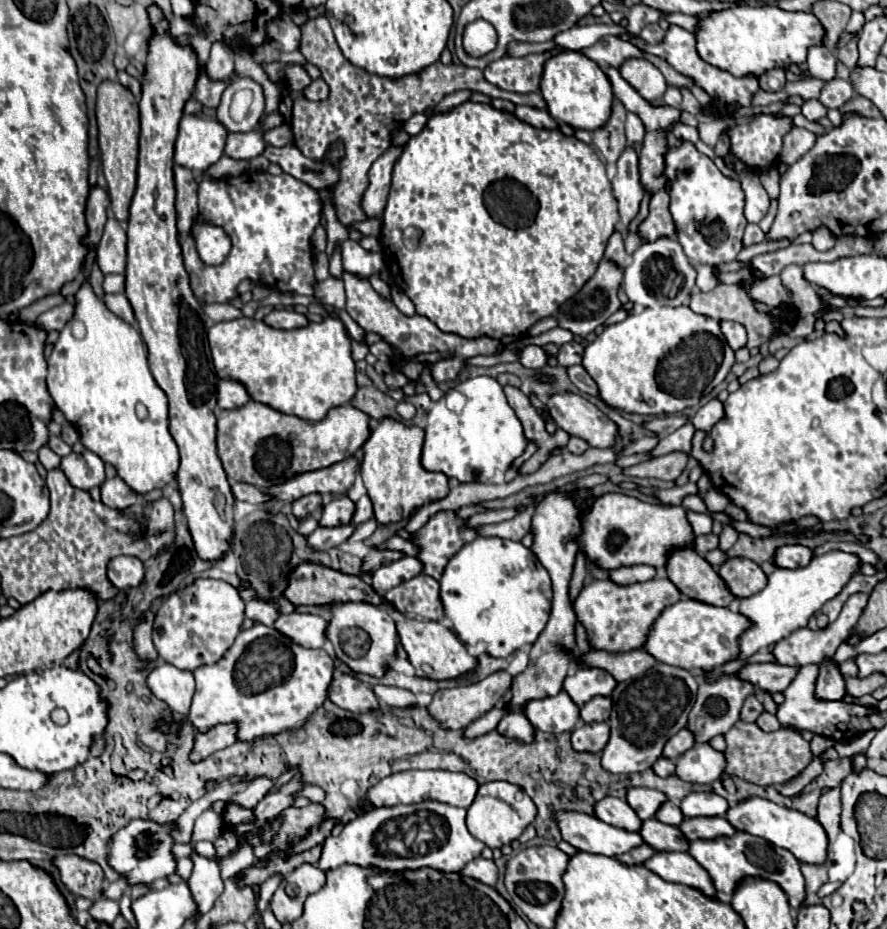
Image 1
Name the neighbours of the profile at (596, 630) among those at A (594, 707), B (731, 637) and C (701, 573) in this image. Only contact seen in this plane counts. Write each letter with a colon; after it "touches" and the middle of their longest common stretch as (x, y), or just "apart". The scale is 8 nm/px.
A: apart
B: touches (656, 620)
C: touches (675, 586)

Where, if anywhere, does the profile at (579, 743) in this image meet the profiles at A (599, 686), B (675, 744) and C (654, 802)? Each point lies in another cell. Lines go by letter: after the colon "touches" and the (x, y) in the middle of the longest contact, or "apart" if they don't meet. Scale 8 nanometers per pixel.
A: apart
B: apart
C: apart

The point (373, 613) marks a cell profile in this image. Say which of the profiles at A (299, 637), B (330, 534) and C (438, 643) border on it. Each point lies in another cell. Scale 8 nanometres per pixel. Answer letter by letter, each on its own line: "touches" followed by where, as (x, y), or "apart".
A: touches (327, 629)
B: apart
C: touches (397, 631)

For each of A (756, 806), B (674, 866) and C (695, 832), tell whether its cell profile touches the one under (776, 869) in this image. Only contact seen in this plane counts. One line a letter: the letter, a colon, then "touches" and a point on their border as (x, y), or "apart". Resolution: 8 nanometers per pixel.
A: touches (772, 844)
B: touches (706, 870)
C: touches (713, 838)

